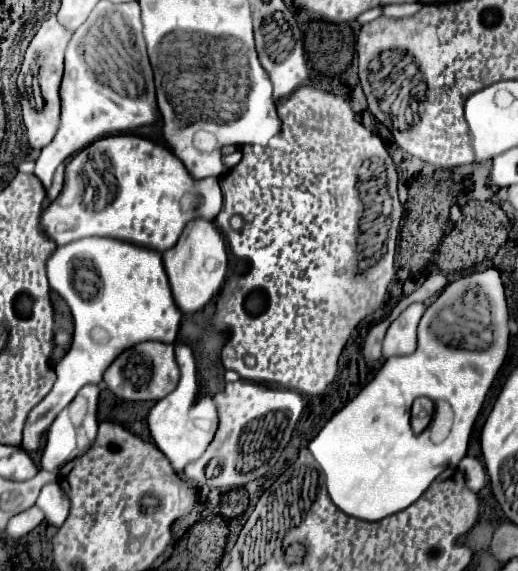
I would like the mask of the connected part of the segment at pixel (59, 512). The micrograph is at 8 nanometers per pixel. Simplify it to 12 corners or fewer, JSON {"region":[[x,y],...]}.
{"region":[[46,484],[36,506],[48,524],[60,526],[70,502],[60,484]]}

